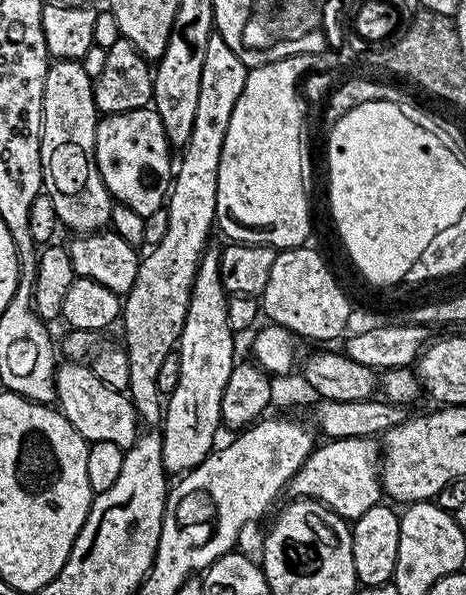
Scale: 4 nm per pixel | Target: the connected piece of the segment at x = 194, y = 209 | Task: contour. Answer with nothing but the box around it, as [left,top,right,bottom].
[121,33,249,424]

